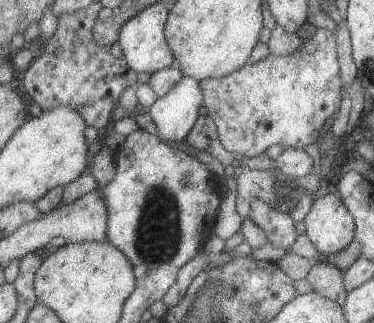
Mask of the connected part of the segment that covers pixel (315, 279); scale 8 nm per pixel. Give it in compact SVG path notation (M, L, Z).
M328 261L314 262L307 280L314 292L344 306L347 290L344 284L344 271Z

